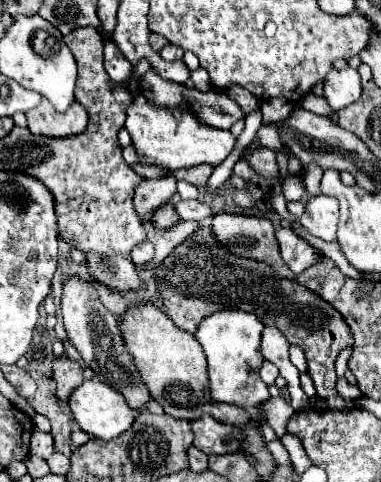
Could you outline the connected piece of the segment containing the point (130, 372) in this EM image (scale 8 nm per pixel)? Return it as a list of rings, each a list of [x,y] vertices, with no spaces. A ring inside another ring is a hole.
[[[78,276],[64,280],[60,310],[64,318],[64,330],[68,332],[70,342],[76,346],[84,362],[96,372],[98,380],[108,382],[108,386],[116,386],[116,390],[124,394],[126,402],[132,404],[134,410],[140,410],[142,404],[150,400],[150,394],[144,382],[140,382],[140,374],[136,374],[136,368],[132,366],[132,358],[128,358],[120,342],[120,330],[118,330],[116,316],[102,304],[94,284],[80,280]]]

